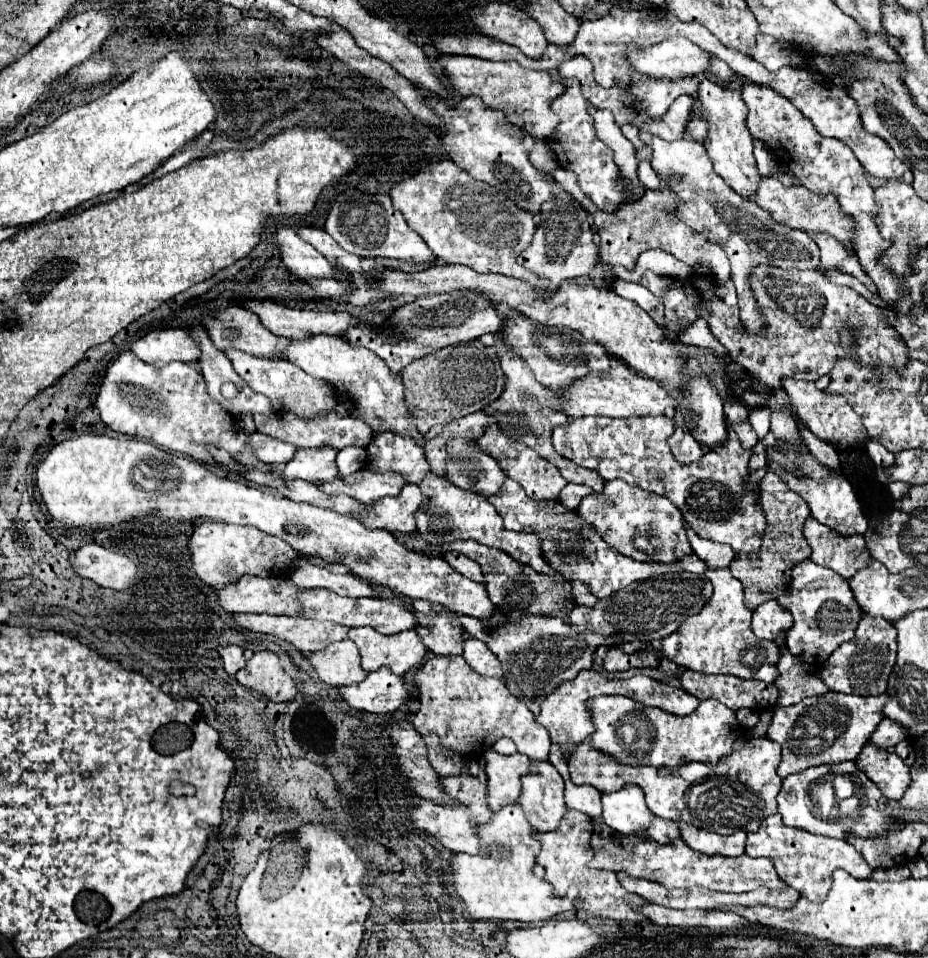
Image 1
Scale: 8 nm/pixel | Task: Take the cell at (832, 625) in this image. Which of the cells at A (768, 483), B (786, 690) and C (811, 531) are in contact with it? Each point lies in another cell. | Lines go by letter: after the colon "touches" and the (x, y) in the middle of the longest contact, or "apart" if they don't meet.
A: touches (790, 577)
B: touches (801, 659)
C: touches (828, 568)

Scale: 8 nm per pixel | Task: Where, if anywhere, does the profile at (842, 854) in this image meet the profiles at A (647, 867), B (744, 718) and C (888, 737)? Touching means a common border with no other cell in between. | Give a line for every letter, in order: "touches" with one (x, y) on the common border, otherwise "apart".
A: touches (772, 863)
B: apart
C: apart

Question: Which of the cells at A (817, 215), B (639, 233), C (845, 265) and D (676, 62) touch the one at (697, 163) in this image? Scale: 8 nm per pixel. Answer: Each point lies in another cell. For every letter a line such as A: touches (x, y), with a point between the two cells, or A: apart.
A: touches (778, 220)
B: touches (707, 240)
C: touches (819, 249)
D: apart

